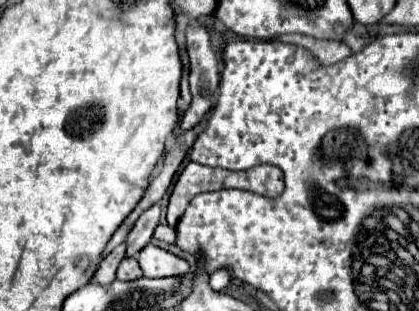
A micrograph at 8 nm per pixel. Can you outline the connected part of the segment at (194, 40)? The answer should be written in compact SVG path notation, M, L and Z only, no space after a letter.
M192 25L190 29L186 29L186 49L190 57L192 103L182 115L182 133L196 127L214 107L220 81L218 59L210 47L210 35L202 25Z

